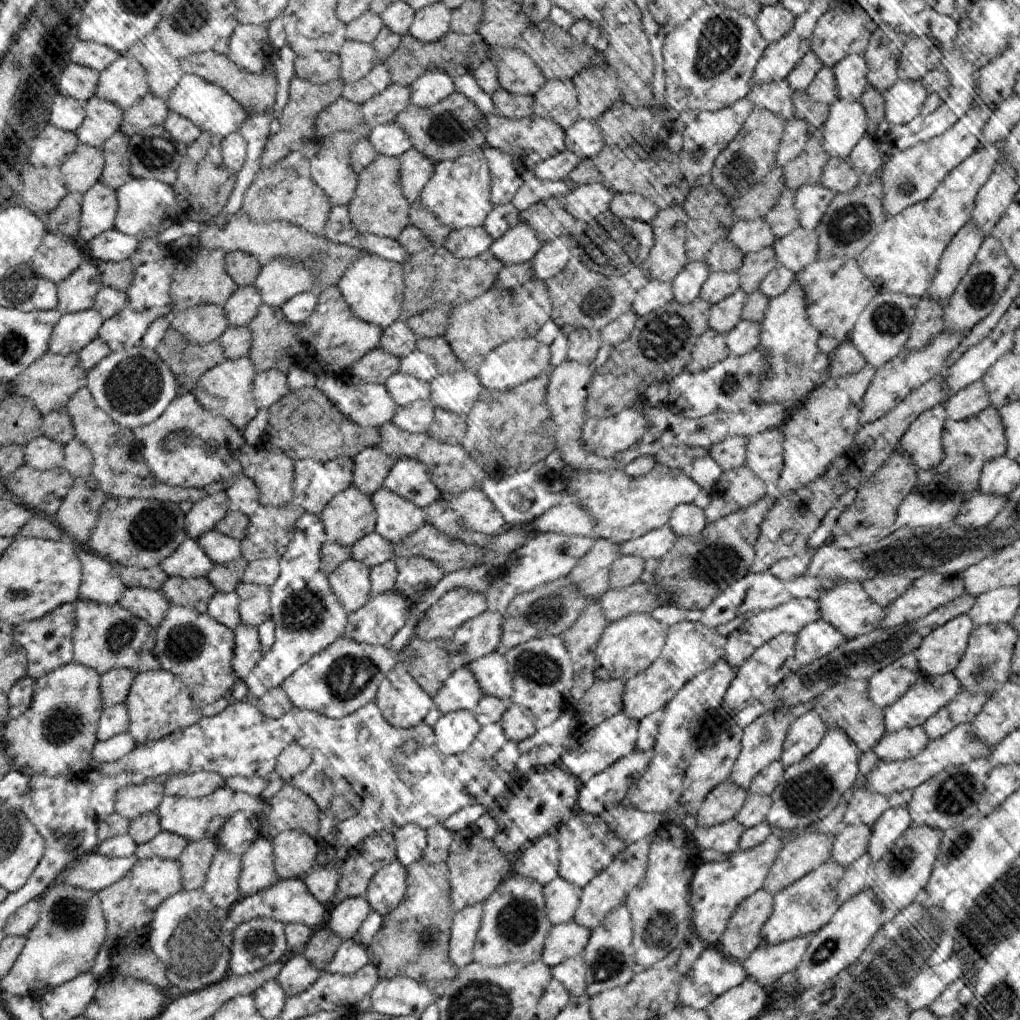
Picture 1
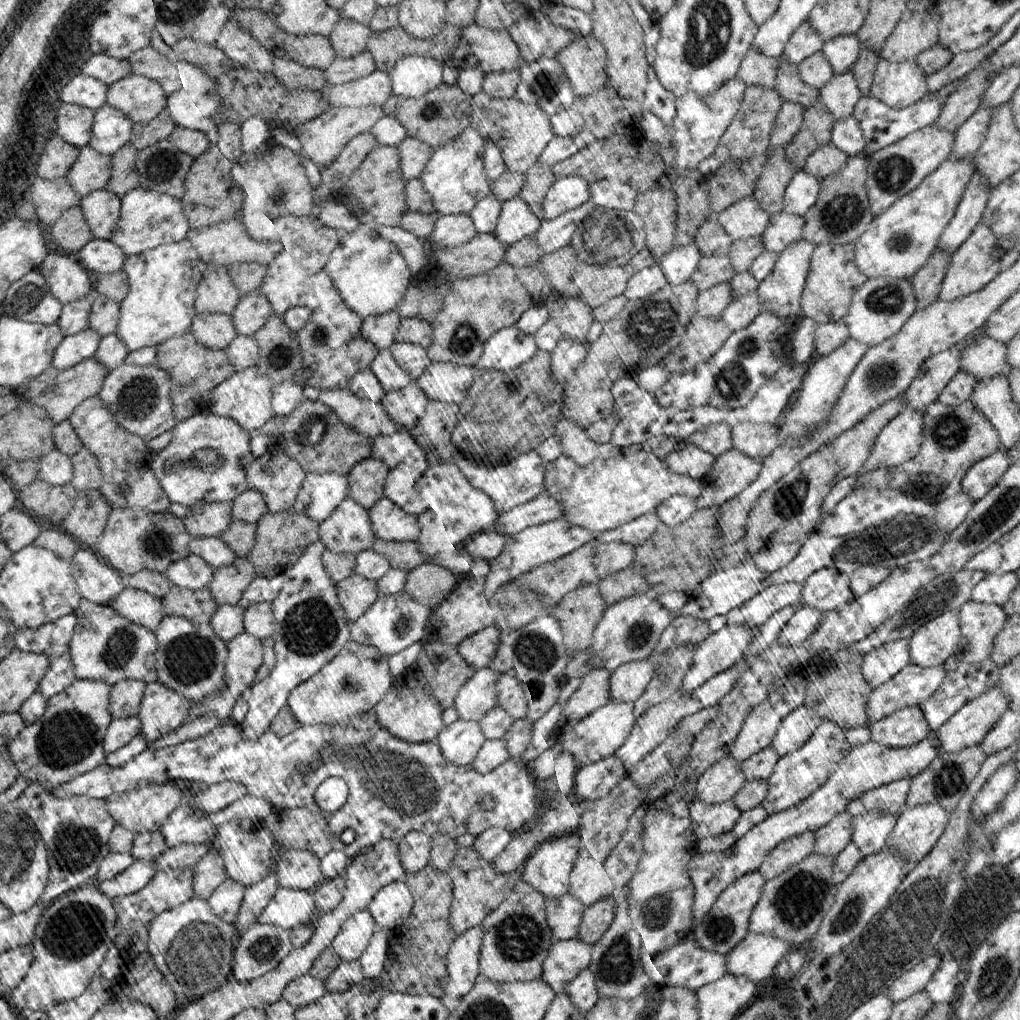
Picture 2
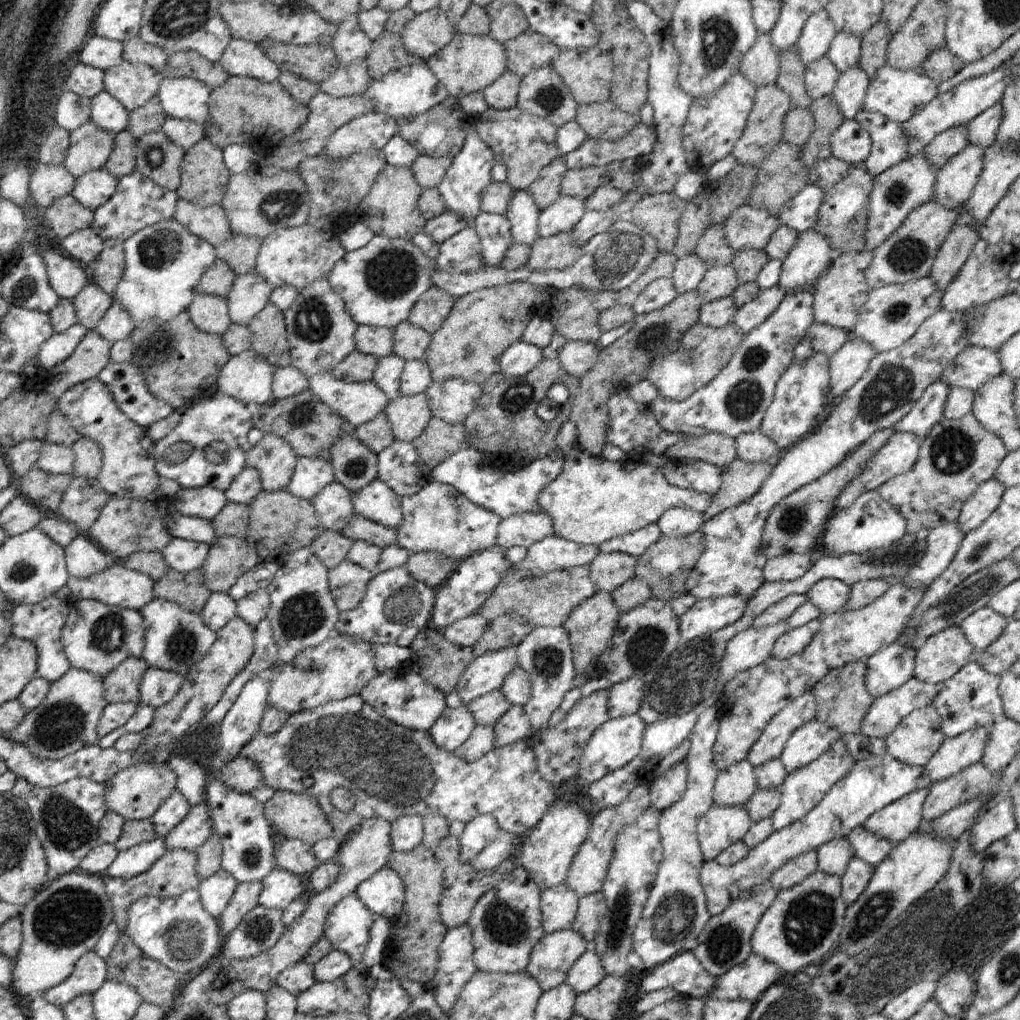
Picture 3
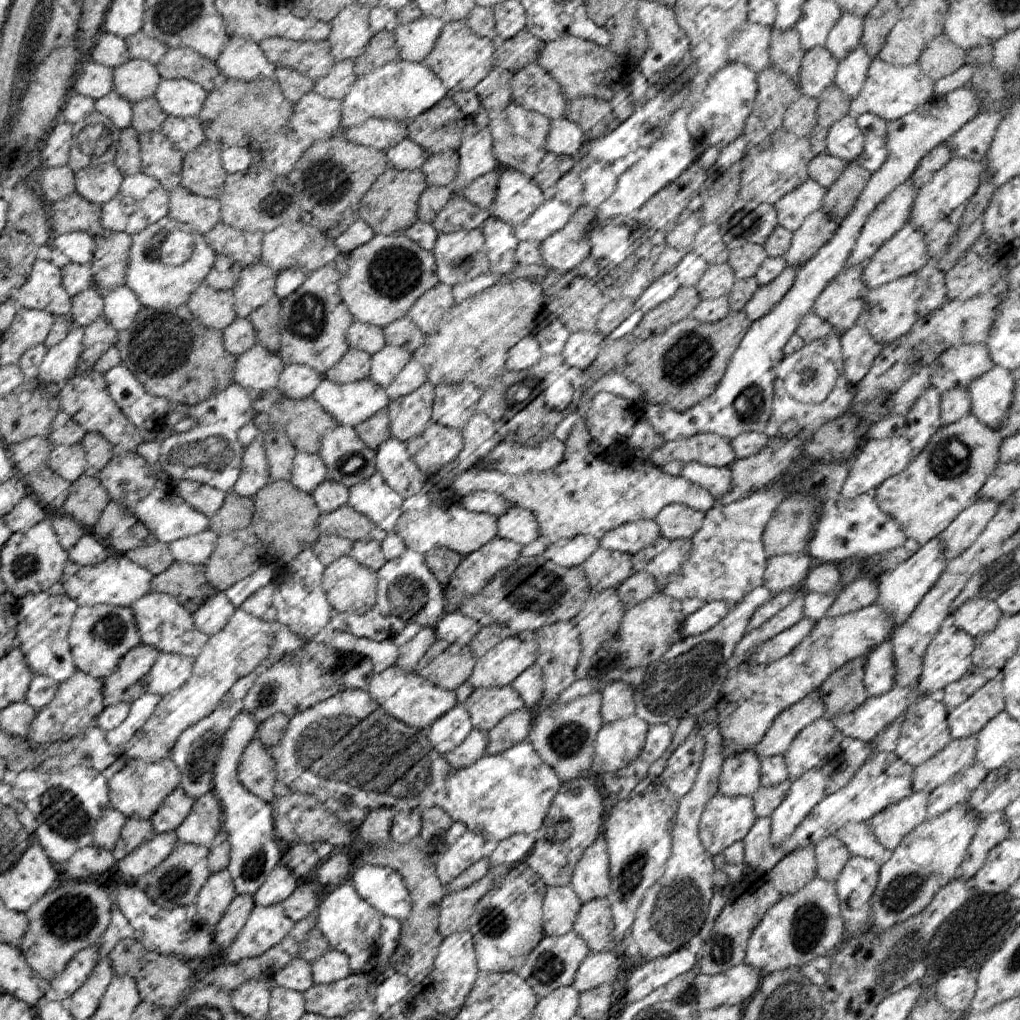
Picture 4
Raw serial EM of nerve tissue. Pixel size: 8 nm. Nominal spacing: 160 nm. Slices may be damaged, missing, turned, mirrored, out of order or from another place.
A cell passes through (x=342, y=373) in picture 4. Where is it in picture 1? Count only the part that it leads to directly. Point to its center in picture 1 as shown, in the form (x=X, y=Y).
(x=376, y=367)

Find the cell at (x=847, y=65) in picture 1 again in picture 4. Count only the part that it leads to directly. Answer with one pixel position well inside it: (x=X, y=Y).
(x=847, y=35)

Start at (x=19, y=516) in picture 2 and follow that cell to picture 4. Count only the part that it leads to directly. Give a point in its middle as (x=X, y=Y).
(x=29, y=513)

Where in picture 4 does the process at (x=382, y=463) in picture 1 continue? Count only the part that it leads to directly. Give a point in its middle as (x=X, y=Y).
(x=347, y=459)

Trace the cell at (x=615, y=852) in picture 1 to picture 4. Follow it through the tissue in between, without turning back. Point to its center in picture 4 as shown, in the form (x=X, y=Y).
(x=591, y=881)

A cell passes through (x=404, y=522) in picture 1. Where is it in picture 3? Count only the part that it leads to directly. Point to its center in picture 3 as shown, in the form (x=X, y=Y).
(x=378, y=503)

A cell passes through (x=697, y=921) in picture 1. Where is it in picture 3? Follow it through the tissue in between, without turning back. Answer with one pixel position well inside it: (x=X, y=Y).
(x=873, y=783)

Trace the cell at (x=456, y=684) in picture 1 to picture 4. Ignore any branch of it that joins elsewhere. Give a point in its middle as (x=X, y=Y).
(x=499, y=668)

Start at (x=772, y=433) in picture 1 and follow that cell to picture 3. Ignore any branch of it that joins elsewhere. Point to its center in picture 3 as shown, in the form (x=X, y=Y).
(x=752, y=447)

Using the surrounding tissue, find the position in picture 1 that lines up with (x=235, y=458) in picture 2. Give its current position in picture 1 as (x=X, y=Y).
(x=228, y=445)

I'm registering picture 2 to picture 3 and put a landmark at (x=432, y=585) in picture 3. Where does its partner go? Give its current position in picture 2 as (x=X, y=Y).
(x=439, y=598)

